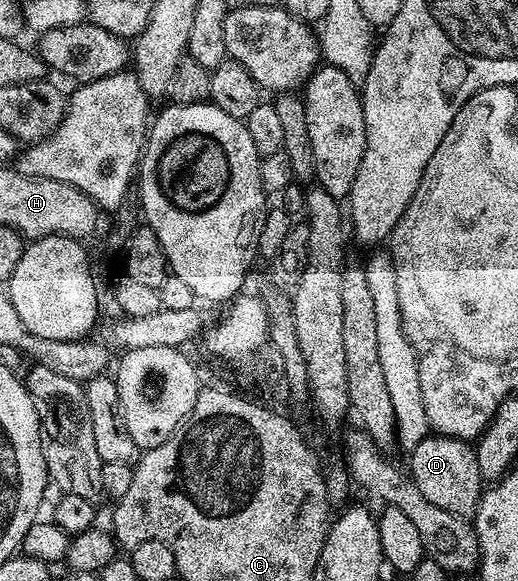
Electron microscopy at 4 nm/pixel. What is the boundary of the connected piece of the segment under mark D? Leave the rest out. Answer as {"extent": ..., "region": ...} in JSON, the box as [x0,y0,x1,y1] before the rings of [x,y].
{"extent":[409,433,485,518],"region":[[[432,433],[409,452],[409,458],[411,479],[425,500],[437,504],[437,508],[445,508],[445,512],[453,512],[459,518],[474,515],[485,489],[485,480],[481,476],[481,468],[477,468],[475,448],[470,441]]]}

